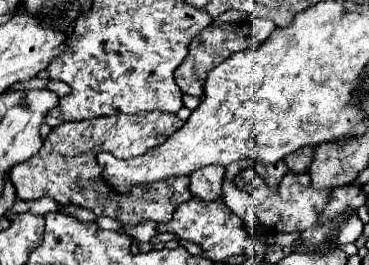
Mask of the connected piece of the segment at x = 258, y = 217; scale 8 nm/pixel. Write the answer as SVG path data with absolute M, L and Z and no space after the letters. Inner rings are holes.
M253 166L241 170L239 178L242 178L247 184L255 185L247 190L257 206L254 225L262 225L262 228L267 228L271 232L303 232L303 230L315 226L315 220L319 220L323 206L327 206L327 198L331 198L331 190L311 190L311 176L307 172L303 172L303 174L287 172L285 178L279 182L277 192L255 172Z

